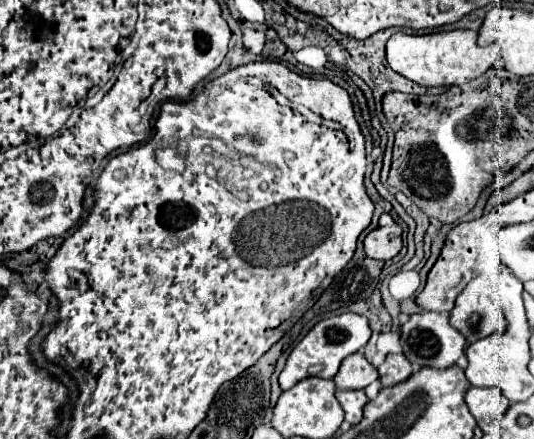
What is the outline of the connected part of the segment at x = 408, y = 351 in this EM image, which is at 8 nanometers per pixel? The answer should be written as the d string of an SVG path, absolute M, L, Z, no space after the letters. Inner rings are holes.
M415 313L409 317L407 323L401 325L401 347L405 357L411 361L413 369L419 369L423 365L445 369L451 367L465 351L465 339L449 325L447 313Z

